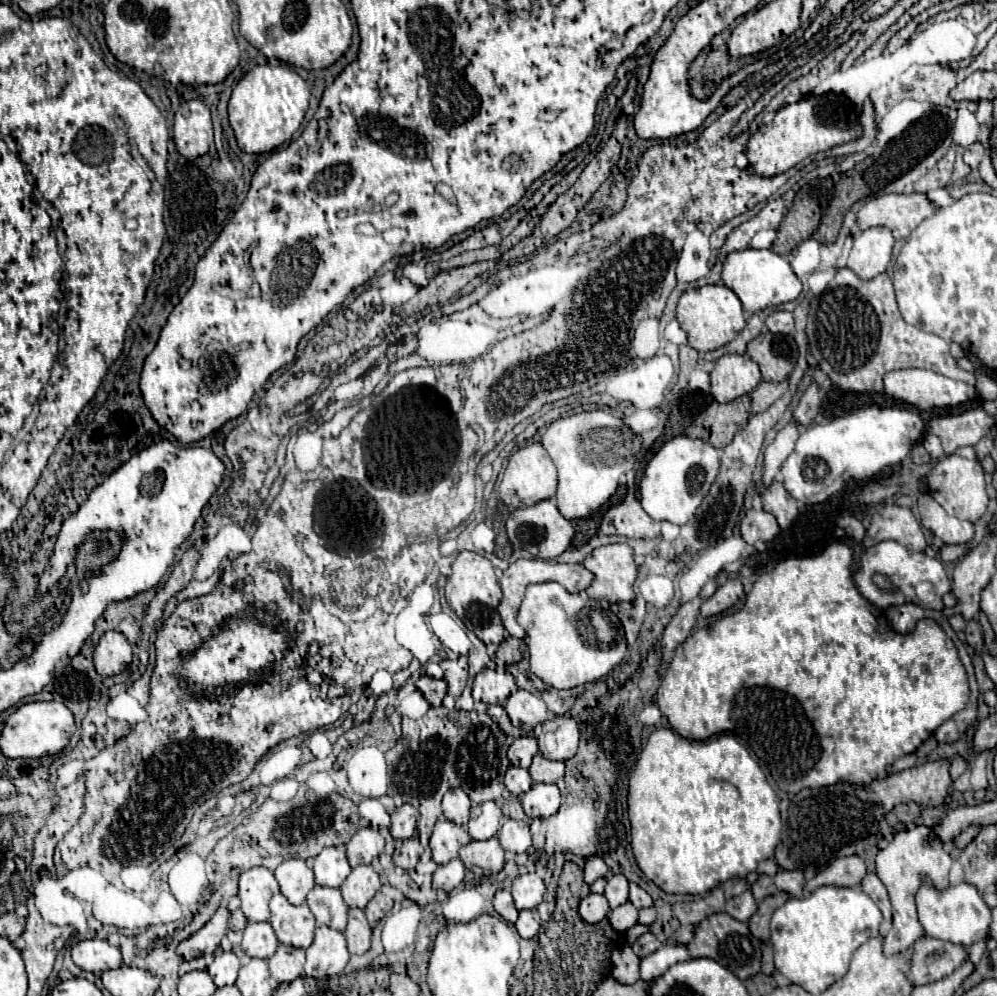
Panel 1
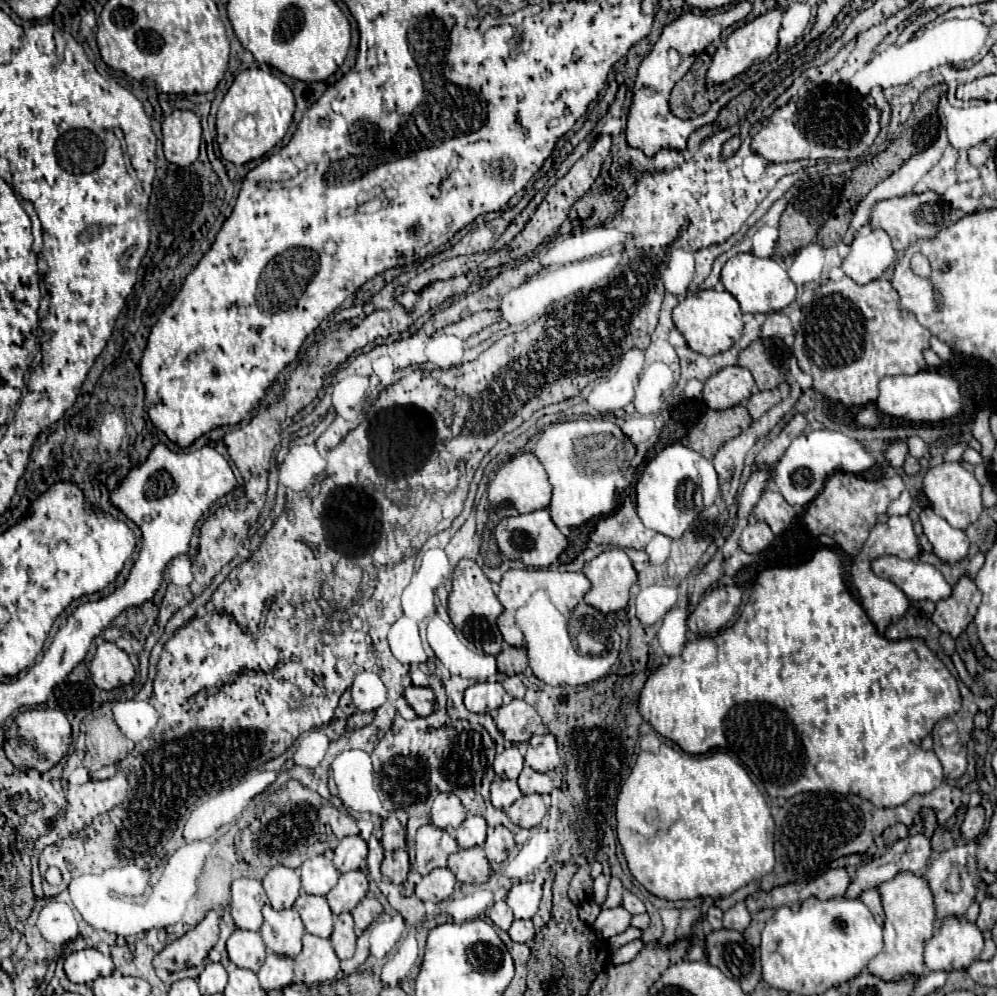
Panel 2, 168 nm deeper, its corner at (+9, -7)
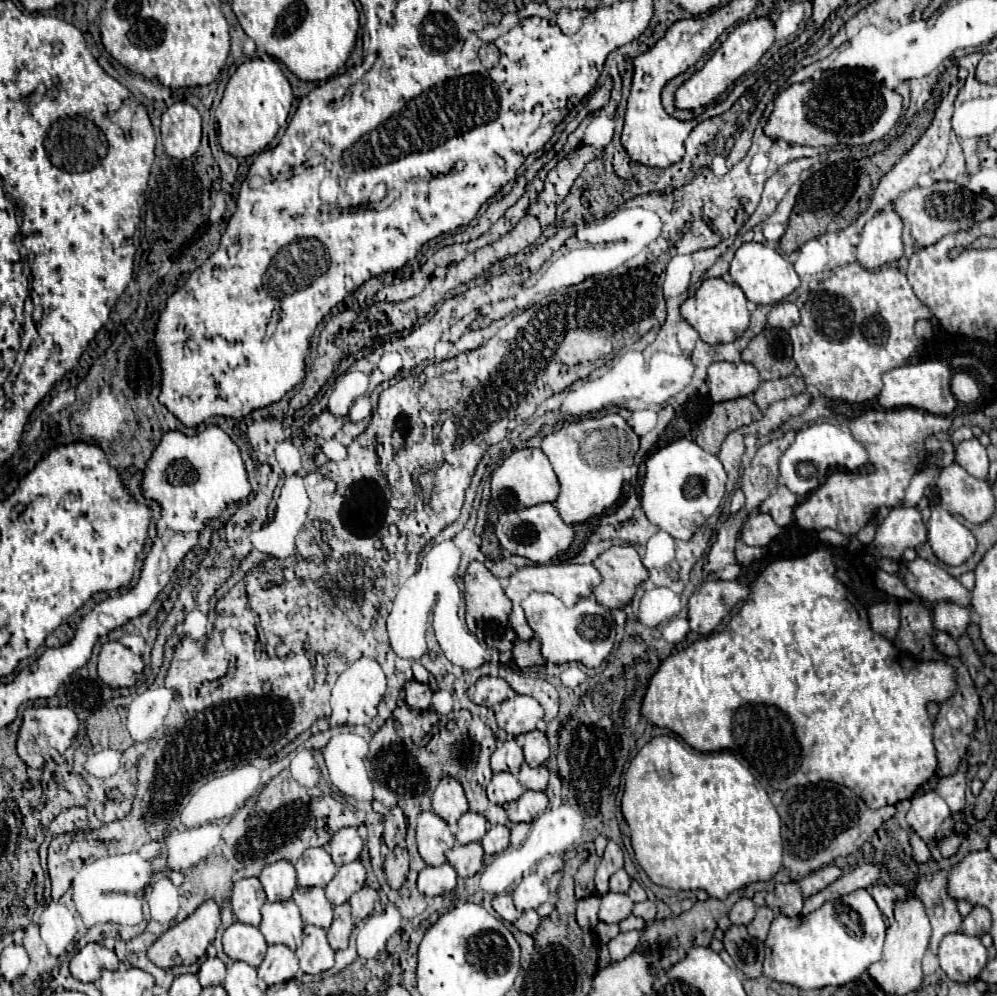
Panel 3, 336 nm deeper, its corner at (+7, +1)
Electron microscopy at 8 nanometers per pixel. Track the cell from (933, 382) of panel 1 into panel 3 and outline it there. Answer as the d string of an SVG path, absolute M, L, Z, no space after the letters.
M929 360L920 362L920 364L908 364L902 368L894 368L894 370L886 372L882 376L882 380L884 380L884 388L878 396L878 402L886 410L912 406L912 408L920 408L920 410L926 410L936 416L950 416L956 408L956 398L950 390L952 374L950 374L948 364L944 361Z

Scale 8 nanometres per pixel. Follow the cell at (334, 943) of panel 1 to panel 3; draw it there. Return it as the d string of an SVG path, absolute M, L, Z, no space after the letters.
M312 924L304 926L304 942L296 950L300 970L306 974L320 974L334 966L334 950L328 944L326 930Z

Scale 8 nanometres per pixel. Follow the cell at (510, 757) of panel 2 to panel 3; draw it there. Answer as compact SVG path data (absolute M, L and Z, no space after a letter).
M516 740L502 742L492 754L492 770L494 772L510 772L516 776L522 762L524 762L524 754Z

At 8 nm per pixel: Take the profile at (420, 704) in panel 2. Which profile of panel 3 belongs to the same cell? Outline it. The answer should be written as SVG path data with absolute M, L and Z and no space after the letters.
M410 680L404 684L404 692L406 692L406 702L410 708L416 708L416 710L428 710L430 708L432 690L428 684Z

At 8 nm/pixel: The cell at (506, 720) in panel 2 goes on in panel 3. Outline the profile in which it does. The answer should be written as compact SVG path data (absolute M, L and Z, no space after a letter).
M520 696L504 700L496 710L496 722L512 736L528 734L536 730L536 722L544 716L542 706L532 696Z

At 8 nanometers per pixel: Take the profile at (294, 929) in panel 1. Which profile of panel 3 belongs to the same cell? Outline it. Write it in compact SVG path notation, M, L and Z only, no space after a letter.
M292 900L286 902L266 902L262 906L260 932L268 944L284 944L296 950L302 944L302 916Z

